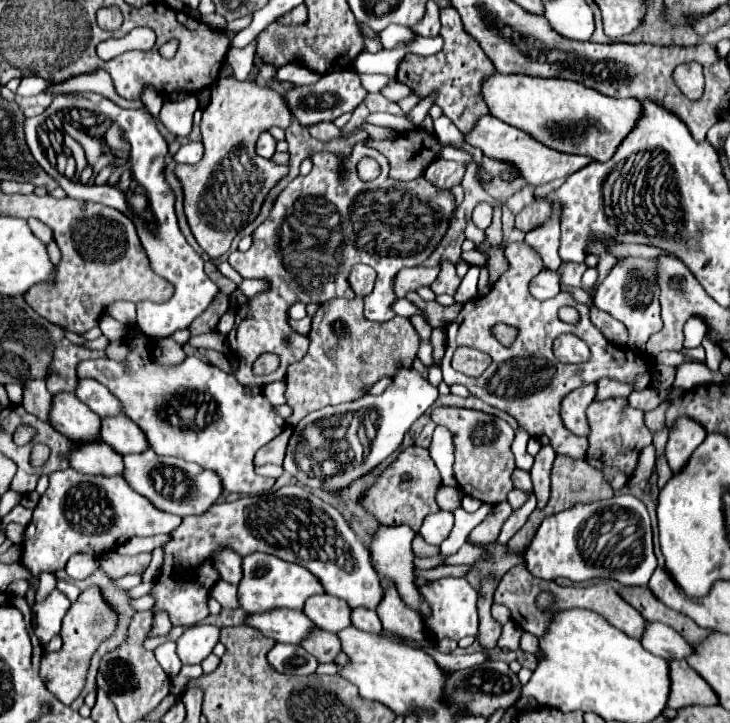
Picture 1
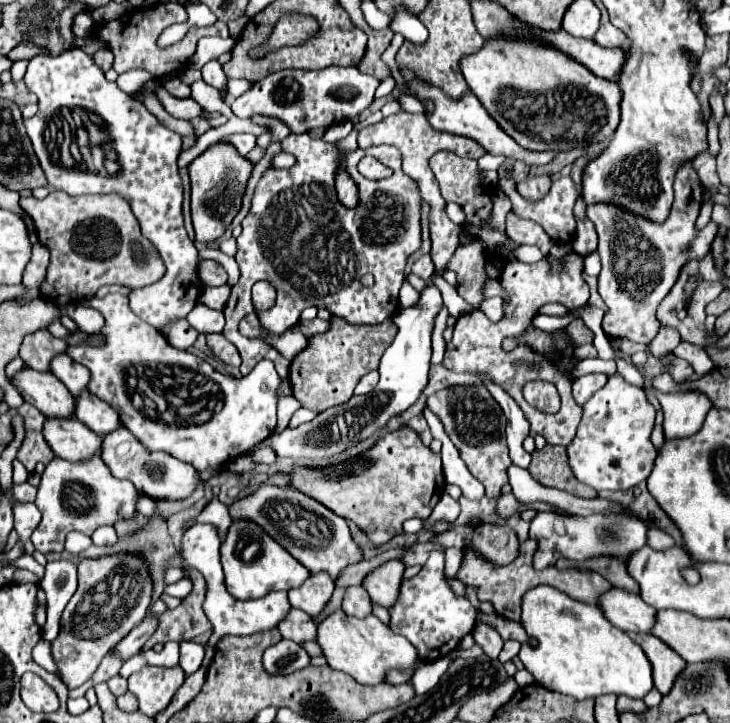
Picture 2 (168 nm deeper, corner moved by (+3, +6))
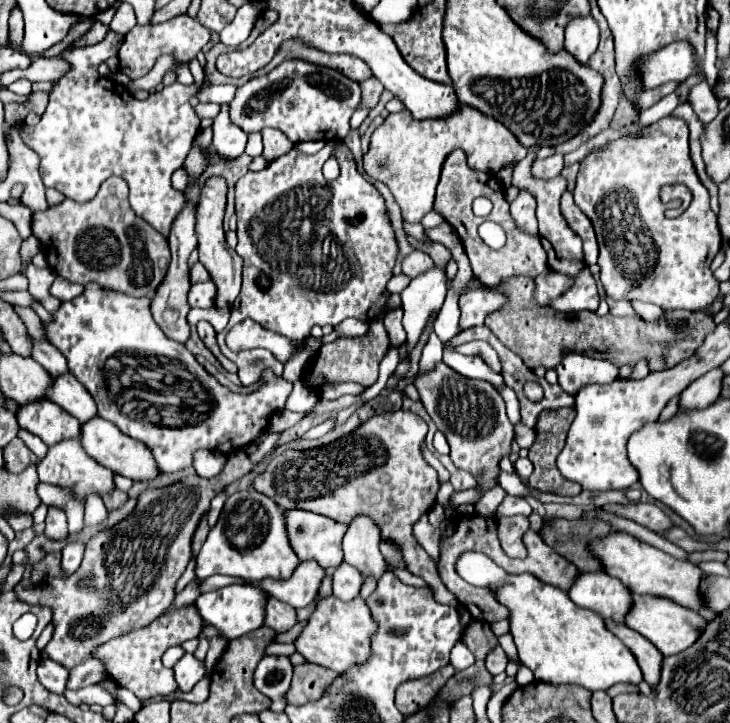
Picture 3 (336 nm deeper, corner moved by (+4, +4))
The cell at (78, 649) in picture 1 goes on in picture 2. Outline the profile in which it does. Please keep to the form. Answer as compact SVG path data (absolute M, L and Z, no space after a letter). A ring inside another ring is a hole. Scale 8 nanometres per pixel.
M129 554L83 560L79 564L79 586L61 616L61 632L51 644L59 678L73 690L87 682L101 658L137 626L151 602L151 580L141 558Z

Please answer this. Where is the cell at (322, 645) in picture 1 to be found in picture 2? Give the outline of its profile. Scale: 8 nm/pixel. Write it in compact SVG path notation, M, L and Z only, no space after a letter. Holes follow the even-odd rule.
M293 608L277 628L283 638L299 642L299 644L317 638L317 622L309 618L309 614L305 614L303 610Z

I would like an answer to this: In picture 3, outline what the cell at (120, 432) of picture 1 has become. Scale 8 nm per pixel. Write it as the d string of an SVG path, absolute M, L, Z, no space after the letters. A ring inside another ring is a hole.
M70 372L52 378L52 384L48 388L48 400L76 416L82 424L84 420L96 416L96 404L92 402L90 392Z

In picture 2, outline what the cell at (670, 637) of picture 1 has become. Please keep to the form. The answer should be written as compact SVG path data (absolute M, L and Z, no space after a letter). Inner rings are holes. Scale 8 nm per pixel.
M619 588L605 592L599 598L599 608L619 630L631 634L651 634L657 622L657 610L653 610L653 606L645 604L641 596Z

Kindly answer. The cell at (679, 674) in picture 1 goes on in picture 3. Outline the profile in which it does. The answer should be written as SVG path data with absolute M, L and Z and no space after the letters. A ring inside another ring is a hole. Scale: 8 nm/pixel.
M606 620L606 628L616 634L616 638L620 638L624 642L624 646L628 646L628 650L634 654L640 670L642 670L642 678L650 684L656 686L660 680L660 660L664 658L658 648L648 642L644 636L640 636L636 630L624 626L624 624L616 624L614 620Z

